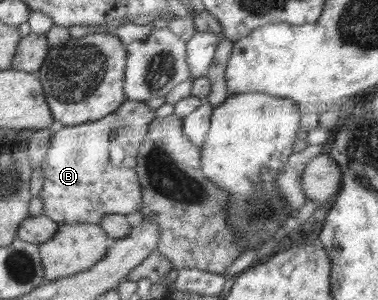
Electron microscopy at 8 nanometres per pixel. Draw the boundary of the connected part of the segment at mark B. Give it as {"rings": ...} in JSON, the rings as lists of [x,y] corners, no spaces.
{"rings":[[[124,101],[122,104],[114,110],[112,114],[106,115],[104,118],[98,121],[89,121],[84,124],[70,126],[70,127],[58,127],[53,133],[53,137],[50,143],[50,148],[45,157],[42,157],[42,167],[44,173],[44,184],[42,190],[39,192],[39,197],[43,200],[43,215],[55,220],[59,223],[88,223],[99,225],[102,217],[109,214],[122,214],[127,215],[139,210],[142,204],[141,186],[138,182],[138,175],[135,169],[137,163],[138,149],[141,147],[145,134],[148,132],[150,124],[155,120],[155,110],[150,109],[146,105],[145,101]]]}

